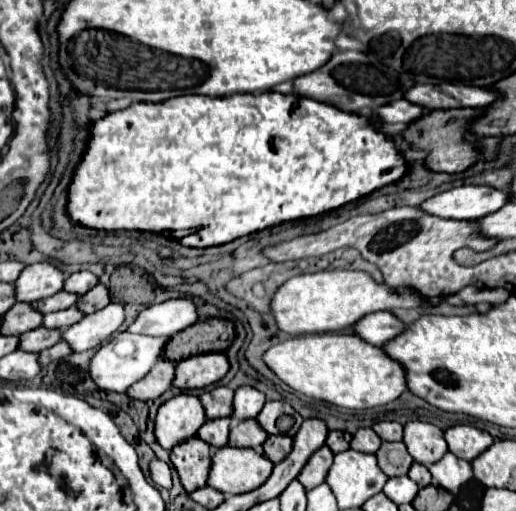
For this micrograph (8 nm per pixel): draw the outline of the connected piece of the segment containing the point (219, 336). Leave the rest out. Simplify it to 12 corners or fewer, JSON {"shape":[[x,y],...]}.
{"shape":[[196,322],[164,346],[172,362],[224,352],[234,326]]}

